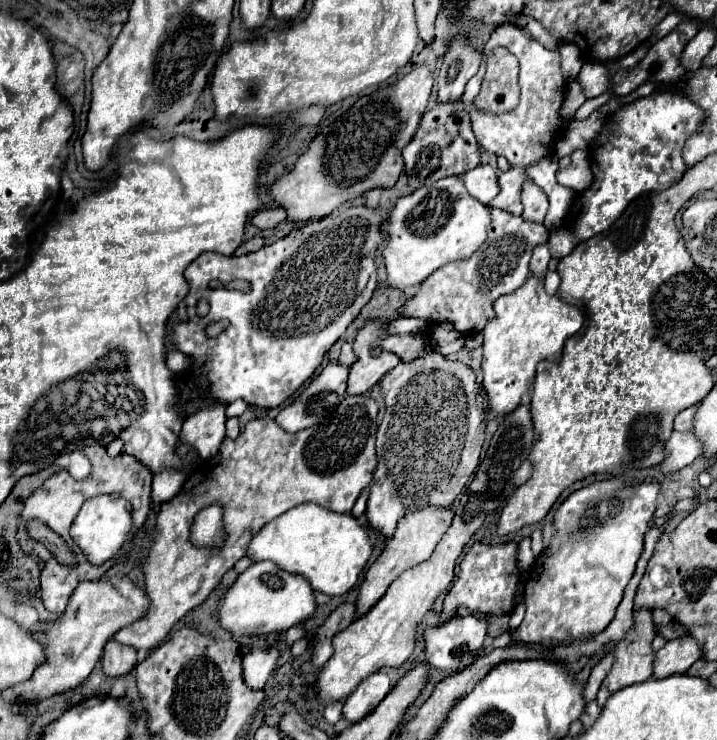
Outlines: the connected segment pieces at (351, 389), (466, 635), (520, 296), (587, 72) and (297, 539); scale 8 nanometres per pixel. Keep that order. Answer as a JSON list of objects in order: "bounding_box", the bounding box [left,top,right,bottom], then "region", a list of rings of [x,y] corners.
[{"bounding_box":[348,320,400,394],"region":[[[374,320],[366,322],[360,328],[354,340],[354,352],[358,354],[358,362],[350,366],[348,394],[364,394],[372,390],[378,380],[400,362],[396,354],[386,354],[384,350],[374,348],[374,342],[380,342],[386,336],[384,326],[386,320]]]},{"bounding_box":[424,616,488,670],"region":[[[454,616],[446,624],[426,626],[424,628],[424,642],[426,642],[424,654],[426,654],[428,664],[442,670],[450,670],[450,668],[456,670],[458,664],[460,664],[460,670],[466,668],[476,658],[474,654],[482,650],[486,632],[488,632],[488,620],[482,620],[478,616]]]},{"bounding_box":[482,276,584,416],"region":[[[530,276],[514,294],[500,296],[494,302],[496,320],[488,322],[484,328],[484,360],[482,360],[482,388],[488,398],[490,412],[506,416],[514,406],[522,402],[528,394],[536,366],[542,360],[558,362],[562,356],[564,340],[574,336],[582,324],[584,316],[576,306],[562,302],[558,296],[548,296],[544,284]]]},{"bounding_box":[578,64,610,98],"region":[[[584,64],[578,75],[578,82],[586,98],[596,98],[604,94],[610,84],[608,69],[603,64]]]},{"bounding_box":[248,504,372,596],"region":[[[300,504],[276,520],[268,522],[248,544],[248,558],[254,562],[270,560],[282,570],[302,574],[312,590],[326,596],[346,594],[358,580],[368,558],[372,556],[372,544],[368,530],[352,514],[336,514],[318,504]]]}]

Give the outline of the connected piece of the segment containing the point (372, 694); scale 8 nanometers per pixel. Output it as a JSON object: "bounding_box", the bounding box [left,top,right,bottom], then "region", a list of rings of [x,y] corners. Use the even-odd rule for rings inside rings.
{"bounding_box":[342,672,392,724],"region":[[[374,672],[350,694],[350,698],[344,700],[342,716],[352,724],[360,722],[370,712],[374,712],[374,708],[378,708],[378,704],[386,698],[390,690],[392,686],[388,676],[384,672]]]}

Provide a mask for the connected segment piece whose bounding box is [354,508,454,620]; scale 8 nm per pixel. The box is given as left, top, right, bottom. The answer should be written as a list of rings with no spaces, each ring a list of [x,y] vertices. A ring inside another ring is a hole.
[[[422,508],[416,510],[412,514],[406,514],[396,528],[396,534],[392,536],[392,540],[388,540],[384,552],[378,556],[378,560],[366,570],[364,582],[360,584],[360,594],[356,598],[356,614],[354,620],[364,616],[388,590],[388,586],[406,570],[412,568],[424,560],[428,560],[436,548],[436,544],[440,542],[440,538],[444,536],[444,532],[450,528],[454,518],[454,512],[450,508],[442,510],[442,508]]]

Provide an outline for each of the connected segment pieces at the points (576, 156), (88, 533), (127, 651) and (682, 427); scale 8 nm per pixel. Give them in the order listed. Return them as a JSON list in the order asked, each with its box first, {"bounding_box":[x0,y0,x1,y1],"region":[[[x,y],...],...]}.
[{"bounding_box":[556,150,594,192],"region":[[[574,150],[570,154],[570,158],[572,158],[570,166],[560,170],[556,175],[557,182],[568,186],[575,192],[582,192],[584,188],[589,188],[592,185],[594,177],[588,150]]]},{"bounding_box":[70,494,132,564],"region":[[[106,494],[106,496],[94,496],[84,502],[82,510],[78,512],[70,528],[70,536],[82,548],[82,552],[88,556],[92,564],[104,564],[108,558],[118,554],[118,550],[126,542],[126,534],[130,532],[130,528],[132,528],[132,516],[126,510],[126,500],[124,498],[114,500],[110,494]]]},{"bounding_box":[102,640,136,678],"region":[[[110,640],[104,646],[102,664],[104,664],[104,674],[106,676],[110,676],[110,678],[124,676],[136,666],[136,650],[128,648],[128,646],[122,646],[116,640]]]},{"bounding_box":[674,406,698,432],"region":[[[690,406],[690,408],[682,410],[682,412],[676,416],[676,420],[674,420],[674,430],[688,432],[688,430],[692,428],[692,418],[694,418],[696,410],[698,410],[698,406]]]}]

